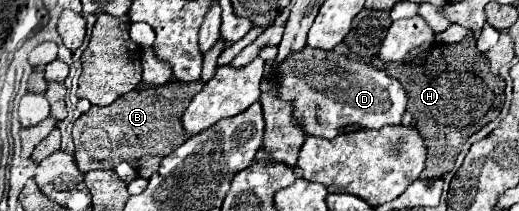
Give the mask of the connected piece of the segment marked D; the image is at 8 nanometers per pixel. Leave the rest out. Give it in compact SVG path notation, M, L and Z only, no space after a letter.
M304 47L300 53L290 55L274 77L280 83L282 99L294 103L294 117L299 125L306 133L324 139L336 137L340 127L352 123L366 129L400 125L408 107L408 95L396 79L388 77L382 69L346 59L334 51Z

